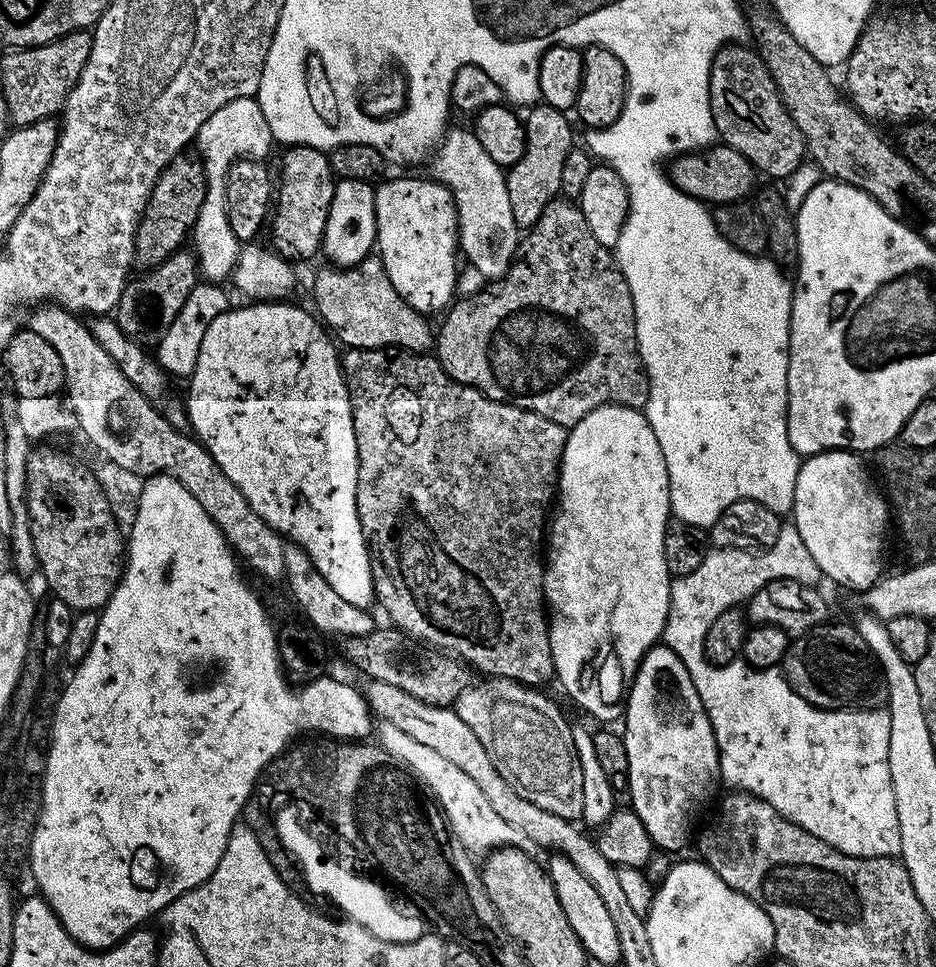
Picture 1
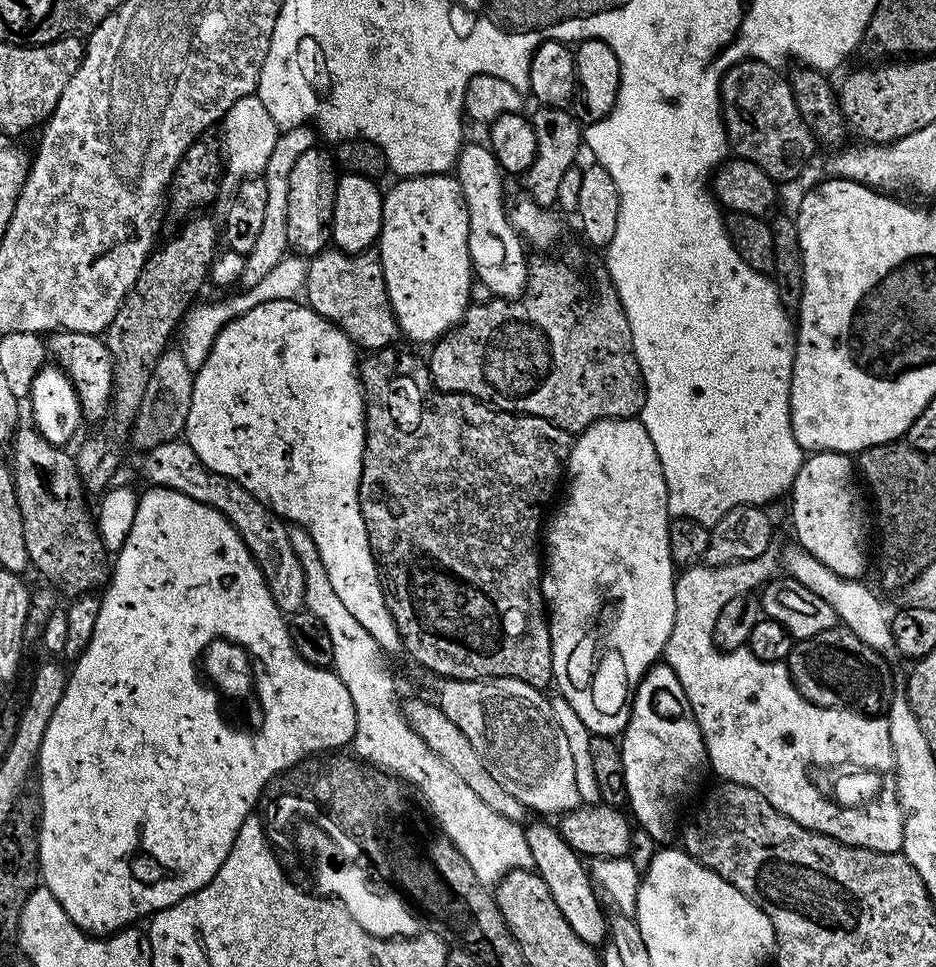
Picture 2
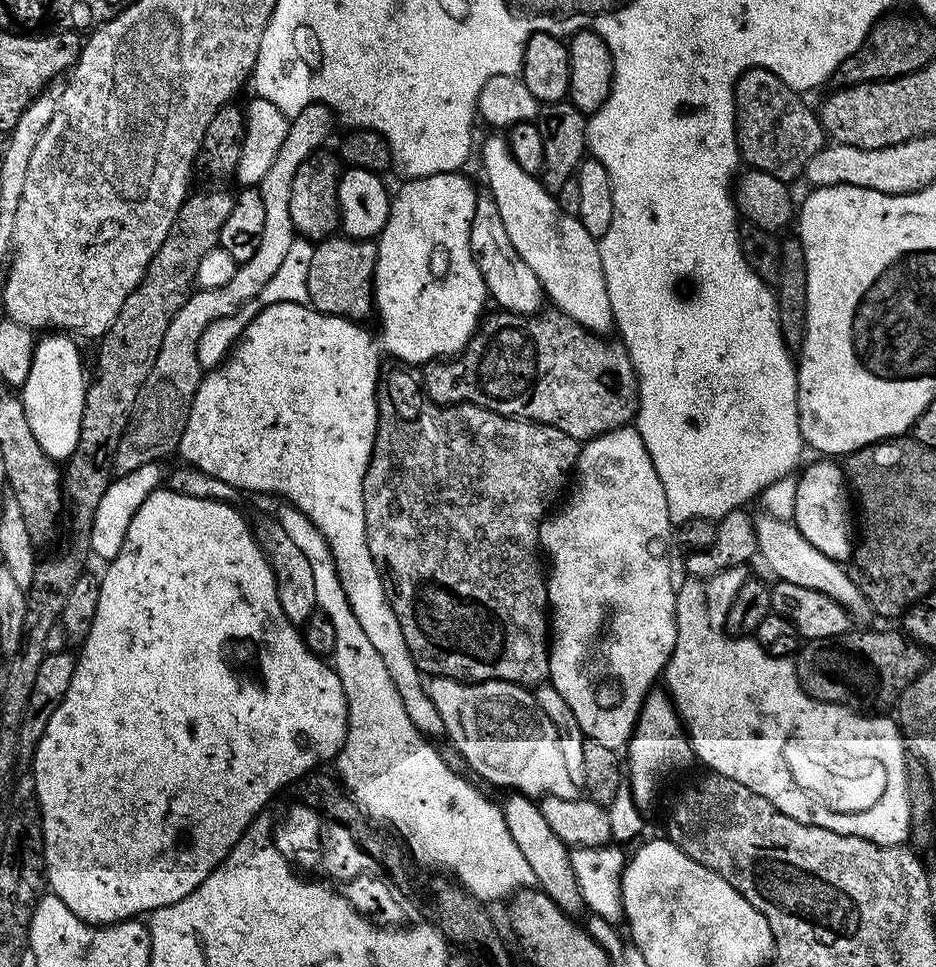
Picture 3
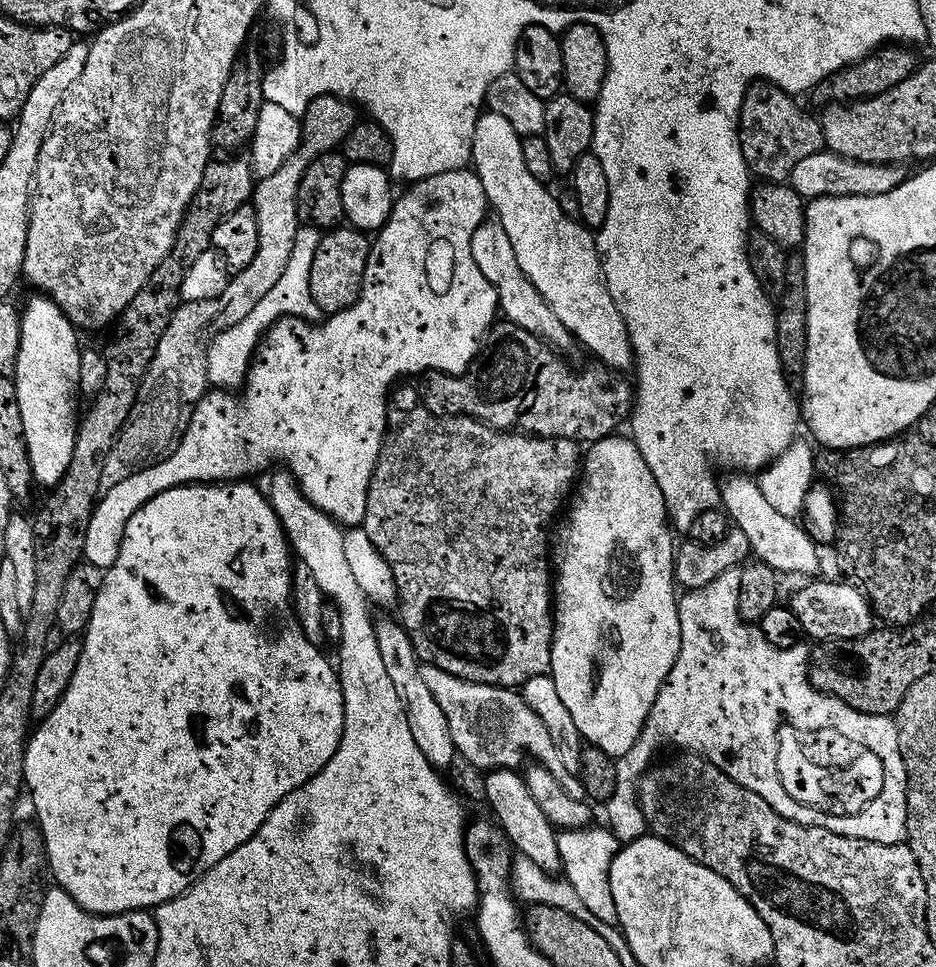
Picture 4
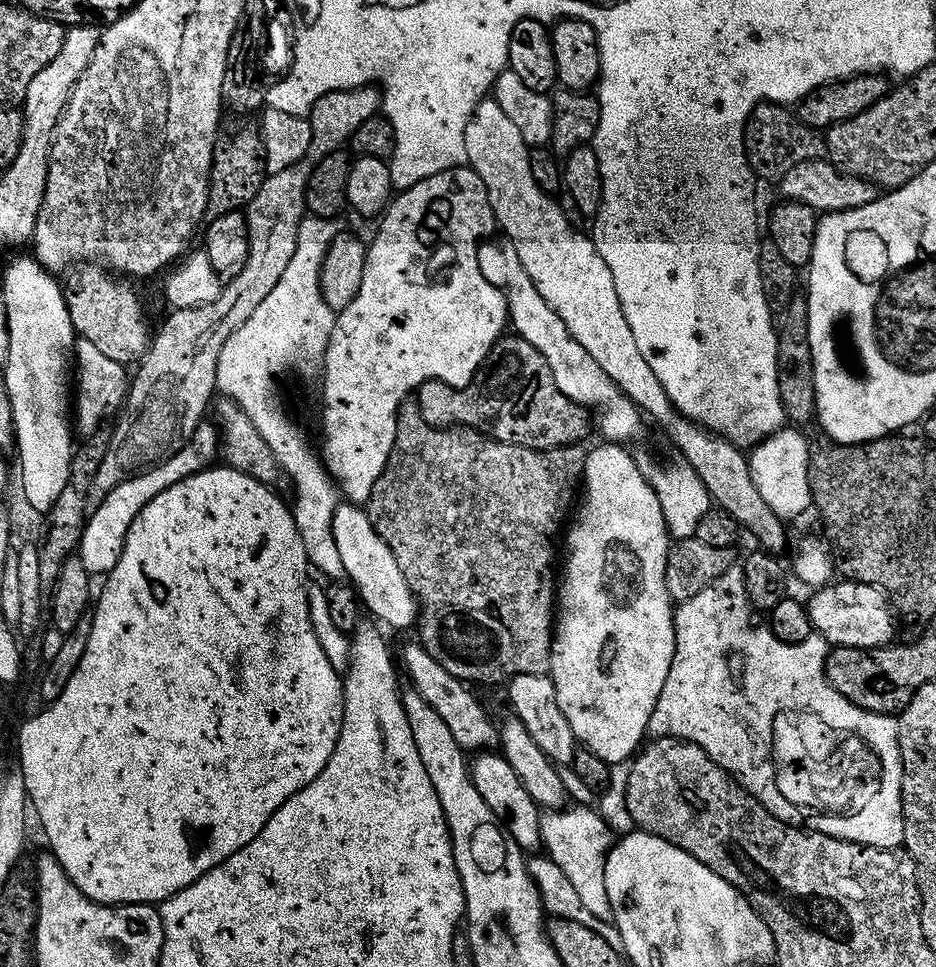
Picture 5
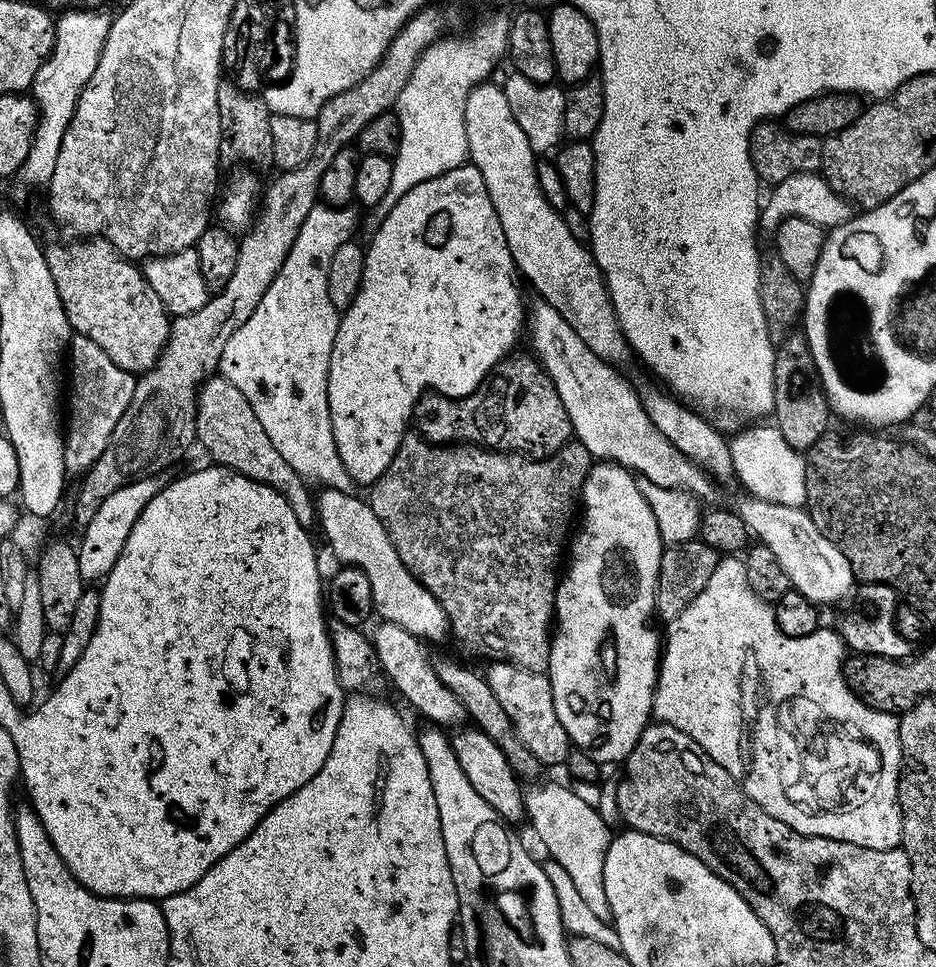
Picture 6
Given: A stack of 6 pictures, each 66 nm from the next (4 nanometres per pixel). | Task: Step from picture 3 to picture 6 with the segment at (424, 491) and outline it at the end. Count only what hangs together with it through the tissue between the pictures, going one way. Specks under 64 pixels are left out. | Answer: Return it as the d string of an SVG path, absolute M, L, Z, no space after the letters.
M419 434L405 435L404 441L398 446L394 458L390 458L390 466L370 486L370 503L374 514L382 522L390 542L394 542L394 550L398 550L398 558L414 574L418 582L430 594L434 596L442 606L442 610L448 615L451 635L460 639L460 644L468 652L477 652L485 656L488 662L503 662L513 664L519 668L525 668L531 672L547 673L550 662L550 629L554 624L554 613L556 610L556 567L560 564L560 555L565 555L566 541L569 539L568 527L572 524L572 515L577 515L578 505L582 500L584 483L591 470L594 458L586 446L579 442L569 442L547 458L533 458L521 456L519 452L494 452L481 448L474 444L454 444L445 446L443 444L432 444Z

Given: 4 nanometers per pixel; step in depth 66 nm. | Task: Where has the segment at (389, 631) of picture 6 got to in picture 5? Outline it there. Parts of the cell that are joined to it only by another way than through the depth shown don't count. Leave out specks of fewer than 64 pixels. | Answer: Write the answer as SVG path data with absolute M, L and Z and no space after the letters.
M412 642L404 648L404 668L408 671L411 687L415 688L434 710L438 710L442 722L450 726L450 734L458 738L461 748L465 750L488 750L497 743L498 724L490 713L484 709L484 704L471 692L471 687L466 686L465 681L459 680L446 666L442 666L431 656L419 642Z

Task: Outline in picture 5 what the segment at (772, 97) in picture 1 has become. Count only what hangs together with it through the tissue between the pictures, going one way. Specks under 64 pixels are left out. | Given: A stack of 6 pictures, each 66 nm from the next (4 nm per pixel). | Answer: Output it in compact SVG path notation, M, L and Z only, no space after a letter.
M762 103L748 116L744 123L744 158L749 168L761 181L779 180L786 170L806 162L823 157L826 152L826 140L817 129L806 126L796 117L795 111L783 104Z

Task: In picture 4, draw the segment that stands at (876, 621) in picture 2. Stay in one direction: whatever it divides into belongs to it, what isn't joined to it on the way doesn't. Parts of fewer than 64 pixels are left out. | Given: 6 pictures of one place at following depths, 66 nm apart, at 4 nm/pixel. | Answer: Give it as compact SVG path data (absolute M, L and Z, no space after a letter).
M751 475L729 476L732 477L720 484L720 504L734 527L746 534L746 542L750 542L752 547L751 555L766 562L766 566L773 568L777 574L793 572L796 576L808 576L804 578L815 577L820 568L820 552L816 549L819 547L817 541L808 535L803 523L774 510Z

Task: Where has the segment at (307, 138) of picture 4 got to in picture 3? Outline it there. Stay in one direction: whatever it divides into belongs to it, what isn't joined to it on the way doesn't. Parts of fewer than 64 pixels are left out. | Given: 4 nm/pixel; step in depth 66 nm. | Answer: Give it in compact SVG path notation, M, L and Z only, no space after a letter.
M311 104L291 117L286 142L282 142L270 170L266 170L266 174L258 180L262 203L266 206L266 222L258 251L254 258L237 267L230 282L217 289L200 288L193 291L178 314L170 318L170 326L166 326L166 338L162 338L162 346L158 350L158 358L154 358L154 366L150 366L150 374L146 374L142 390L138 390L128 425L112 459L112 467L117 473L145 469L149 464L163 461L163 456L168 456L171 452L173 455L179 449L182 430L186 430L186 418L190 418L190 406L202 379L202 369L196 353L198 338L202 330L210 326L210 322L223 316L232 316L240 308L251 305L268 285L270 278L274 278L274 273L282 267L286 253L290 250L290 242L298 238L294 222L290 222L290 186L294 182L294 174L308 156L327 145L324 143L332 132L332 124L334 125L334 113L324 104Z

